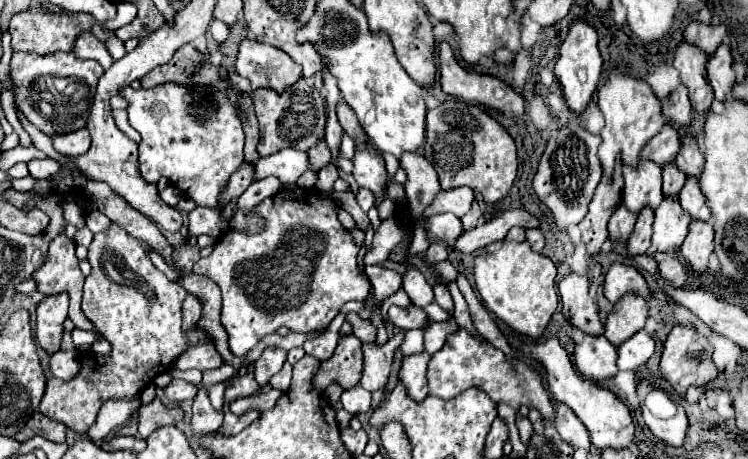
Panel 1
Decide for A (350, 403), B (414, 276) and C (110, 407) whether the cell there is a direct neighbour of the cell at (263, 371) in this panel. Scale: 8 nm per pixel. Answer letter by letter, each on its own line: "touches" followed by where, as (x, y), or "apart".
A: apart
B: apart
C: apart

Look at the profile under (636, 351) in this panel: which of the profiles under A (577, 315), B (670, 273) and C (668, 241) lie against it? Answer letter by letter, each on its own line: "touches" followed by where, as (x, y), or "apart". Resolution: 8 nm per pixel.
A: apart
B: apart
C: apart

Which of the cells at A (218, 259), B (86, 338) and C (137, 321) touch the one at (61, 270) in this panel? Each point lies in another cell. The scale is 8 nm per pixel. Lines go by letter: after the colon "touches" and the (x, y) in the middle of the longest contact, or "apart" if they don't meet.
A: apart
B: touches (88, 331)
C: touches (92, 322)

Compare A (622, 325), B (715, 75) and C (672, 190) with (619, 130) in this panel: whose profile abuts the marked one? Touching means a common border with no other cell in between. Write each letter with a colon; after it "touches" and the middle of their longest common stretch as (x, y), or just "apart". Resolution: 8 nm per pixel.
A: apart
B: apart
C: apart

